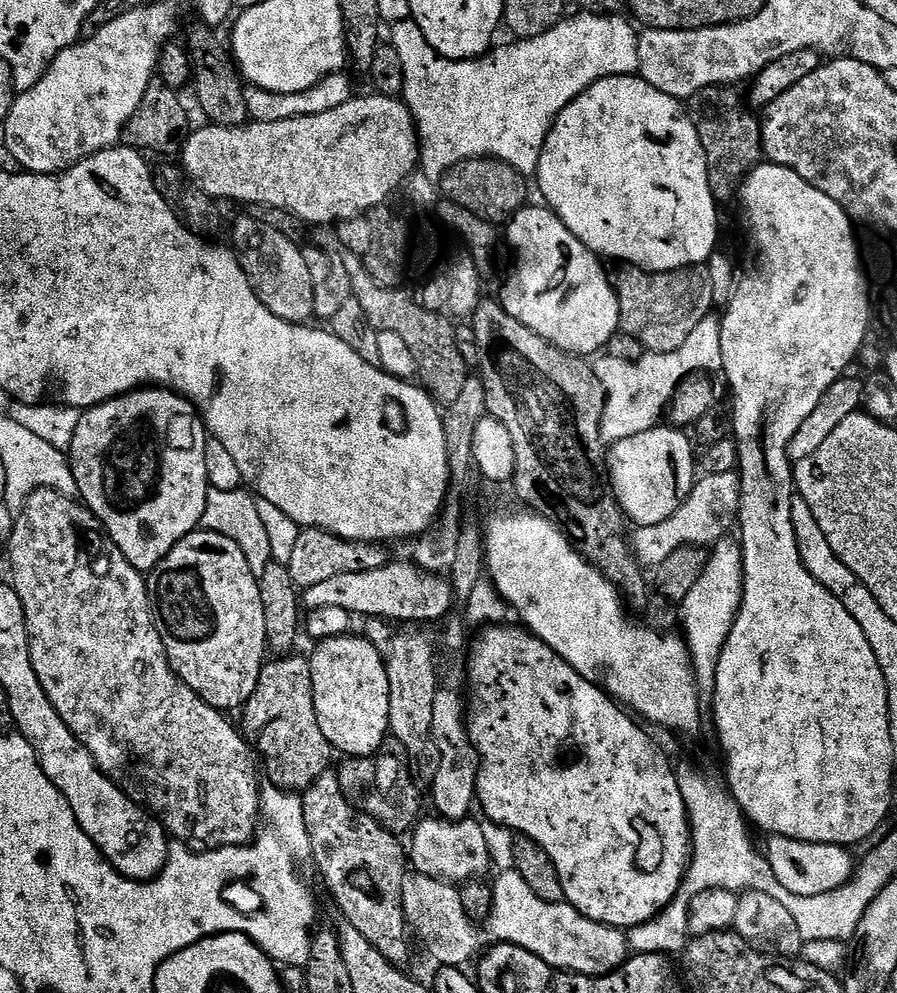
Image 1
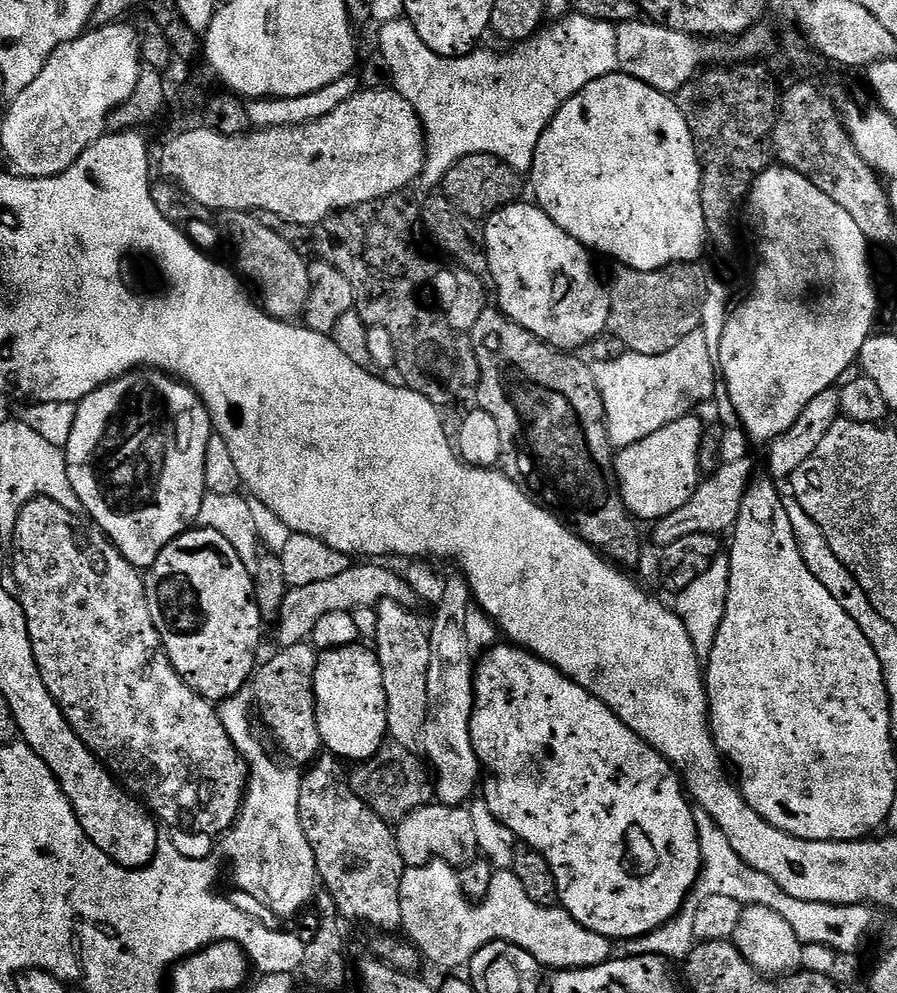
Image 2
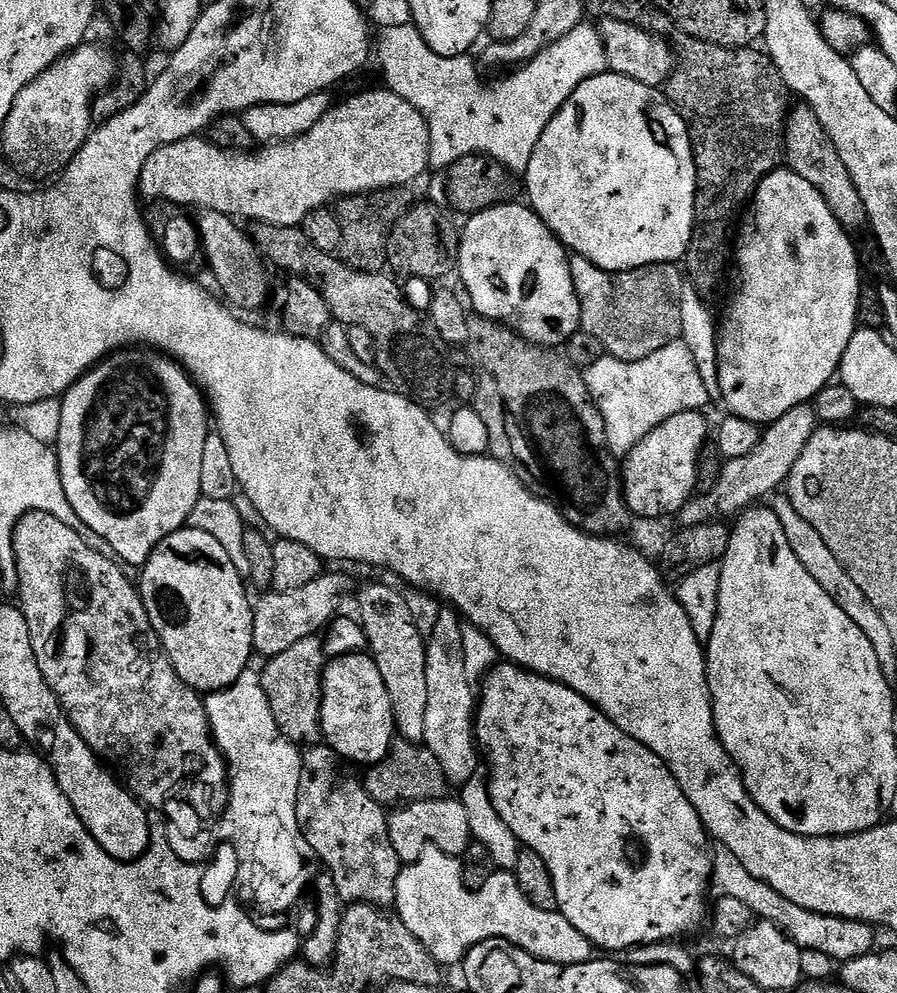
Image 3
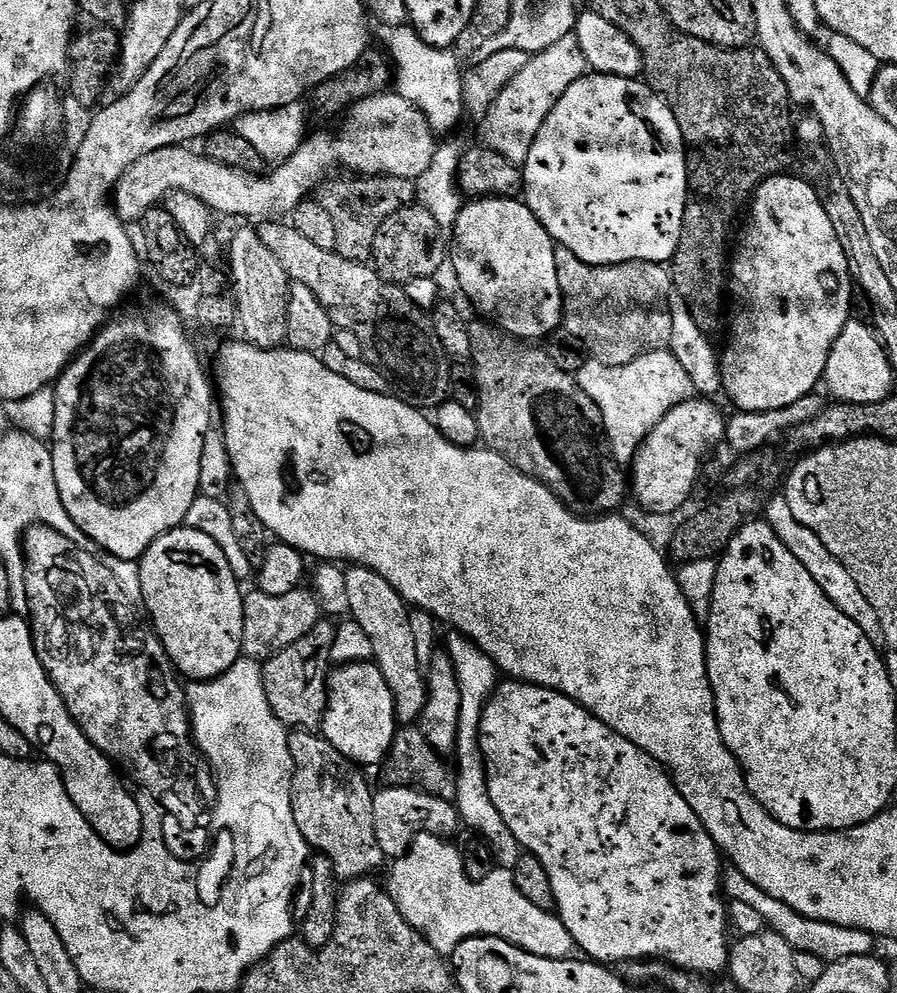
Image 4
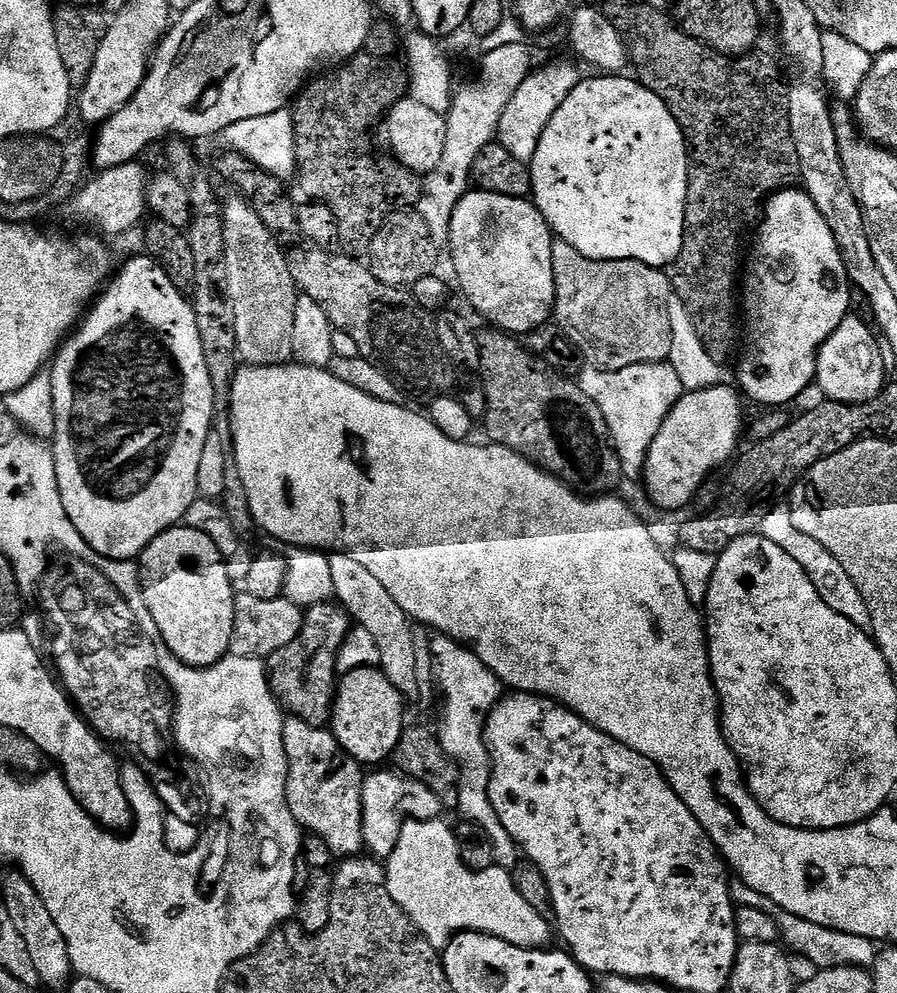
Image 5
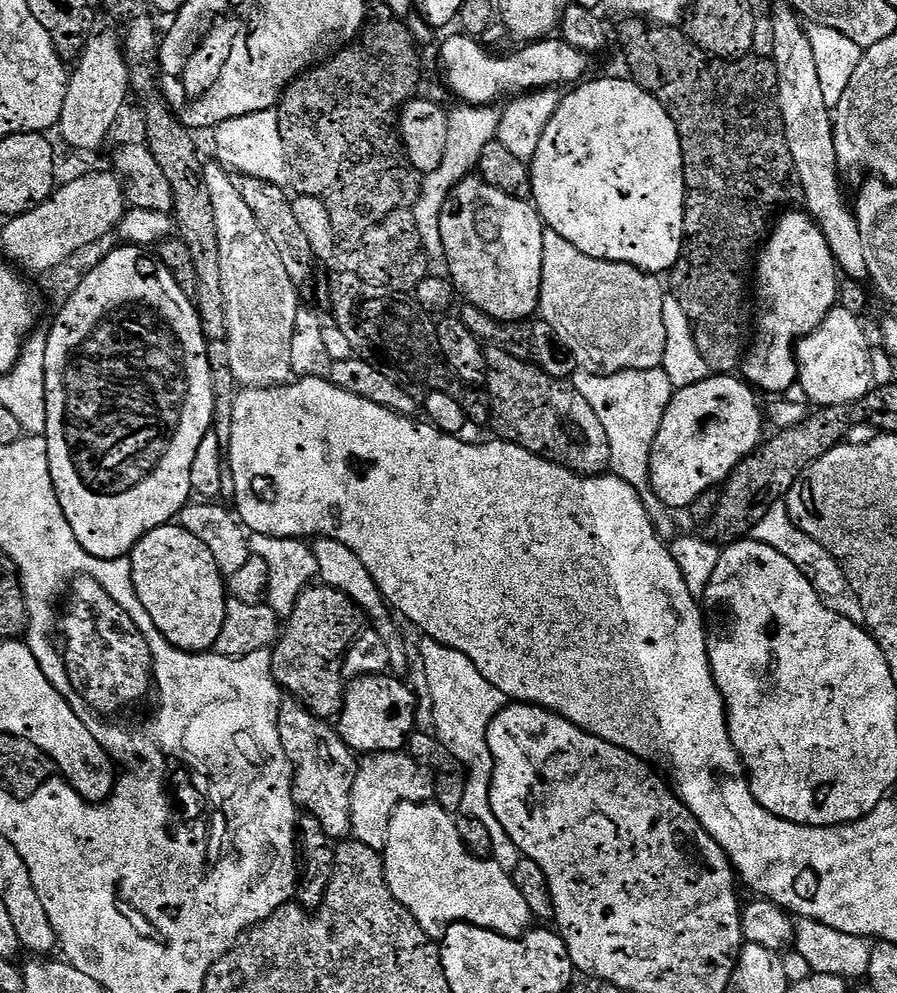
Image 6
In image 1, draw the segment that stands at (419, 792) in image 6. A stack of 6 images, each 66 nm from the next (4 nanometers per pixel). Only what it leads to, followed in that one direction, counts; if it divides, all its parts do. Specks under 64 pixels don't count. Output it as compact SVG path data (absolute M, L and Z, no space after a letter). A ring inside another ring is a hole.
M436 814L431 816L429 820L421 819L410 833L410 864L419 875L463 886L487 877L487 872L493 871L490 849L486 846L486 834L482 834L482 823L479 819L452 821L441 819Z

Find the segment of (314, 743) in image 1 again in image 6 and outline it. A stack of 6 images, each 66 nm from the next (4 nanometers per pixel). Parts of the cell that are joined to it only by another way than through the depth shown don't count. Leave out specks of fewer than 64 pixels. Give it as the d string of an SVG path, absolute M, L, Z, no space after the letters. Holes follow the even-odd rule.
M309 586L296 599L291 612L287 613L279 640L271 649L272 673L277 684L291 699L296 700L303 708L308 708L319 720L335 721L344 708L344 655L348 647L358 638L358 634L366 627L366 616L353 600L336 588L327 586Z

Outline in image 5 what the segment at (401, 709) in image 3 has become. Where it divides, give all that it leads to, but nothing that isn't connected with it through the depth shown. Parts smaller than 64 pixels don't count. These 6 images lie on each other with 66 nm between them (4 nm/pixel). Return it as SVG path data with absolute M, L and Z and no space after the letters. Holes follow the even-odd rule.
M333 551L328 556L330 574L334 574L335 599L341 607L347 609L351 619L361 628L370 631L377 640L381 651L380 669L384 672L394 688L402 693L405 699L414 700L418 697L417 662L415 662L414 624L402 610L398 602L387 591L362 562L345 552Z

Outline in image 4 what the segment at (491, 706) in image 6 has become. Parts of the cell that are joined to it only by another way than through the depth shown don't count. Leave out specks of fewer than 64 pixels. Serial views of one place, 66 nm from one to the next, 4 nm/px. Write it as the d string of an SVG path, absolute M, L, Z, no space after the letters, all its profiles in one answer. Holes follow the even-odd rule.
M452 634L448 640L446 653L453 662L457 672L458 687L461 691L462 704L458 719L457 744L454 751L454 764L458 769L456 781L458 782L458 794L454 801L456 810L460 814L461 821L471 831L480 832L490 842L490 846L496 855L496 863L501 869L511 870L519 862L522 849L520 844L510 834L510 826L502 822L502 814L498 814L494 802L490 802L490 790L488 789L488 765L484 762L484 755L480 753L480 723L484 707L492 699L492 693L498 687L498 669L491 656L467 636Z

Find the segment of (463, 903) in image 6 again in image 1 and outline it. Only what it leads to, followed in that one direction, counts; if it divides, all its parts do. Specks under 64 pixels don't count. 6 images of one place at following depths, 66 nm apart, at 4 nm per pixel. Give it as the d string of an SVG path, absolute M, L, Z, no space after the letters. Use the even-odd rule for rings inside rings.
M514 870L500 872L497 877L492 889L492 912L483 925L489 941L517 944L552 968L575 972L577 976L606 976L623 969L630 949L627 935L621 929L586 918L570 903L551 904L538 898L526 886L526 878ZM412 874L402 886L402 906L405 921L424 948L437 960L437 965L458 968L467 965L467 960L481 951L484 936L479 932L477 921L469 918L462 906L460 888L446 880Z

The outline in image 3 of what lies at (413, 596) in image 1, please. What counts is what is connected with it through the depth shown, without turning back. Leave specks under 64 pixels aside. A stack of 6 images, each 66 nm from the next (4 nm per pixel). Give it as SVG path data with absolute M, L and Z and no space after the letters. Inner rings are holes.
M340 572L321 574L314 582L306 582L306 586L298 586L298 590L285 592L269 591L259 601L255 601L254 642L253 649L264 658L282 654L282 650L290 650L294 642L302 642L302 638L323 633L340 611L340 599L353 591L352 584Z

